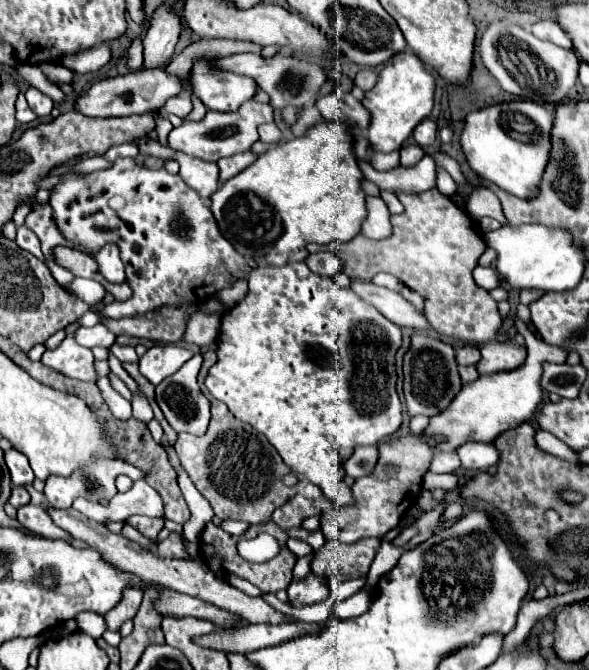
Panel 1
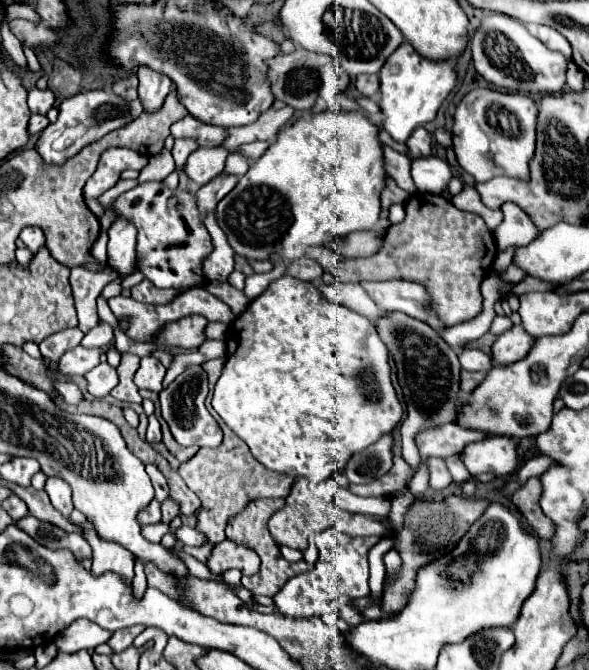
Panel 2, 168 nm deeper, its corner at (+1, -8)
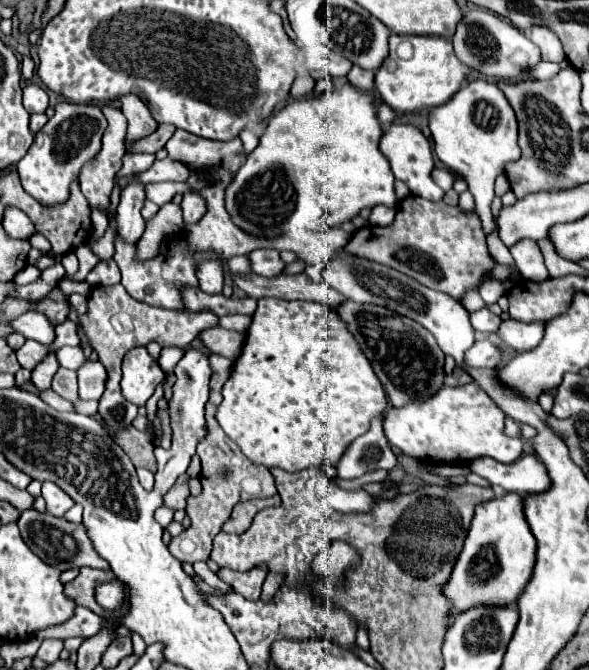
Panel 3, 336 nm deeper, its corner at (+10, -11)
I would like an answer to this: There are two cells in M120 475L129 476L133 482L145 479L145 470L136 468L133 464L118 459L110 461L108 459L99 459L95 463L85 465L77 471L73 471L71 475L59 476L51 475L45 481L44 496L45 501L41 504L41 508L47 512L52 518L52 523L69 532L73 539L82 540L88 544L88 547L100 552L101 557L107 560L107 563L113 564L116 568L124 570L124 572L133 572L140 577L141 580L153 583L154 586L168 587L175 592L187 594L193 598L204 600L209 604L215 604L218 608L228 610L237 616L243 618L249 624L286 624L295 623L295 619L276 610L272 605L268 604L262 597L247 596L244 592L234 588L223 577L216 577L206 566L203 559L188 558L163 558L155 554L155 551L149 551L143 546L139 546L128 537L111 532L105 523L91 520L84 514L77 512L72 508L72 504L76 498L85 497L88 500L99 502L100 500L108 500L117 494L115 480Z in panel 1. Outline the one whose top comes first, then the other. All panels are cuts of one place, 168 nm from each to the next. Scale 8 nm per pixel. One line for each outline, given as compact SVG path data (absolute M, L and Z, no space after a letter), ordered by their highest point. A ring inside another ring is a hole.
M99 459L95 463L85 465L77 471L73 471L71 475L59 476L51 475L45 481L44 496L45 501L51 508L67 509L70 508L79 497L85 497L88 500L93 500L94 502L99 502L100 500L108 500L117 494L117 488L115 485L115 480L120 475L129 476L133 482L141 481L145 479L145 470L141 468L136 468L133 464L126 461L118 459L117 461L110 461L108 459Z
M47 501L41 504L41 508L52 518L52 523L69 532L73 539L82 540L88 544L88 547L100 552L101 557L107 560L107 563L113 564L116 568L124 572L133 572L141 580L153 583L154 586L168 587L175 592L187 594L193 598L204 600L209 604L215 604L218 608L228 610L237 616L243 618L249 624L286 624L295 623L295 619L276 610L268 604L262 597L247 596L244 592L234 588L223 577L216 577L206 566L203 559L188 558L163 558L155 554L155 551L149 551L143 546L139 546L128 537L111 532L105 523L91 520L84 514L77 512L74 508L67 509L51 508Z

